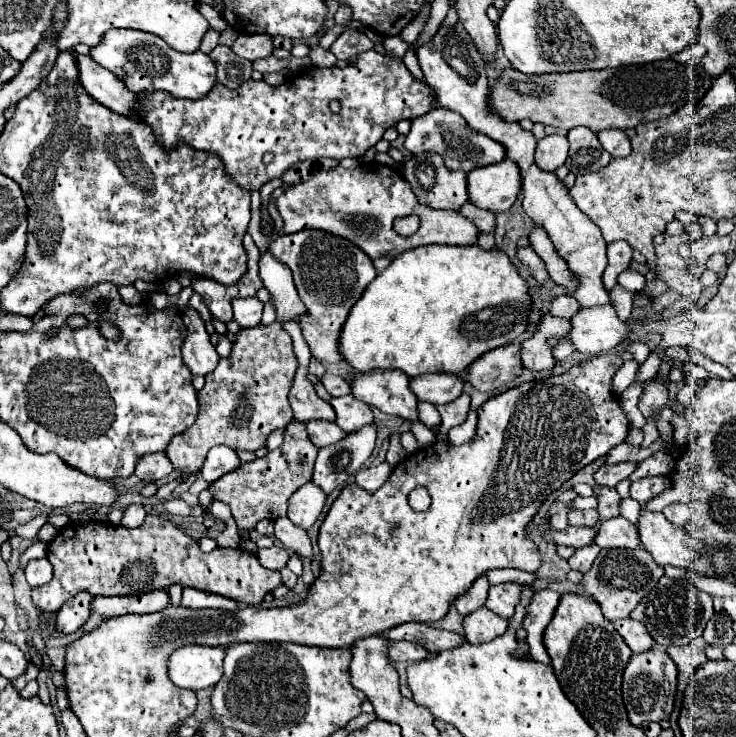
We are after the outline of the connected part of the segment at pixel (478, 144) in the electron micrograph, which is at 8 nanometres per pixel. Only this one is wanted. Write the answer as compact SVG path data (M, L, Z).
M436 107L428 115L418 117L416 121L412 121L412 129L406 135L404 147L414 155L426 153L426 151L436 151L444 157L448 169L460 169L460 171L466 171L466 173L476 169L476 167L486 167L486 165L498 163L506 155L504 147L500 143L492 141L484 133L476 133L476 131L468 129L464 117L460 117L458 113L454 113L450 109L444 109L444 107Z

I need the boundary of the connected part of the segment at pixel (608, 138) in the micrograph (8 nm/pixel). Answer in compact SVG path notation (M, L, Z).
M608 129L600 131L598 139L602 147L612 155L612 157L628 157L630 155L630 139L626 137L624 131L620 129Z

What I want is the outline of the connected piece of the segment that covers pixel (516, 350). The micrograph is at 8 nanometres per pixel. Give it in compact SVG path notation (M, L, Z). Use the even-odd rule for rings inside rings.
M508 343L478 357L460 377L476 391L494 391L522 373L520 343Z

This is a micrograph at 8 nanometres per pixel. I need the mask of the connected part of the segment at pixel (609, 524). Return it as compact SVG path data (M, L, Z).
M612 517L612 519L602 521L596 531L594 543L602 549L614 549L614 547L636 549L636 547L640 547L636 525L632 525L624 517Z

